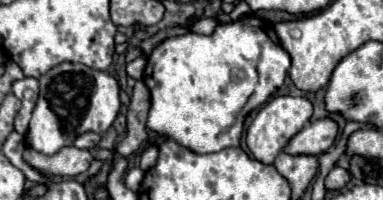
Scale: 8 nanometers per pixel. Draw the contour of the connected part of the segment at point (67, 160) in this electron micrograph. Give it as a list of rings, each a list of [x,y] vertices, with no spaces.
[[[64,146],[60,152],[52,156],[40,154],[34,148],[26,148],[24,160],[40,172],[48,172],[54,176],[78,176],[88,170],[94,158],[90,150],[80,150],[76,146]]]

